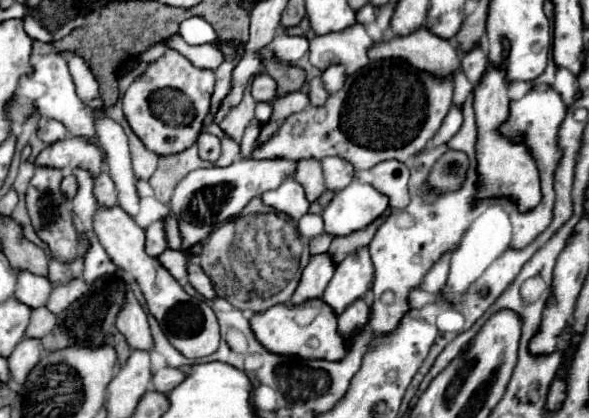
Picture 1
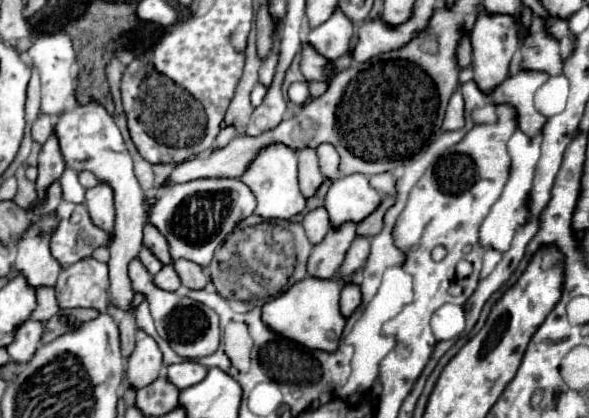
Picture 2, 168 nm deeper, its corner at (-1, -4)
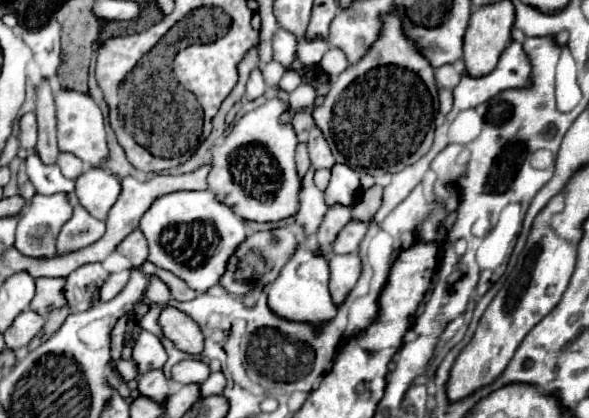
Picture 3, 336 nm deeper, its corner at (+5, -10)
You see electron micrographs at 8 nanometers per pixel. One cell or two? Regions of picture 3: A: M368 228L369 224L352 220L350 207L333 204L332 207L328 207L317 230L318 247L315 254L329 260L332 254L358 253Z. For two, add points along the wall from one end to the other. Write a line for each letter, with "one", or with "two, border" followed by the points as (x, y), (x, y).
A: two, border (351, 220), (333, 240), (332, 253)

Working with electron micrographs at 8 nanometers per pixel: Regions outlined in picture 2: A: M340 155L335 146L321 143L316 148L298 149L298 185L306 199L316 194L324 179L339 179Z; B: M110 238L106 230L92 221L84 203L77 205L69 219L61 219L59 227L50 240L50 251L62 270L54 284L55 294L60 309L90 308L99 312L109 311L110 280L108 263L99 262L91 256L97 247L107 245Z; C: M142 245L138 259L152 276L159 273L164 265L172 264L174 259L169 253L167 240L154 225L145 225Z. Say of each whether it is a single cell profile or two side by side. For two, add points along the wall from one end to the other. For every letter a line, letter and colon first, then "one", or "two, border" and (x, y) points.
A: two, border (316, 148), (319, 170), (324, 178)
B: two, border (90, 256), (85, 256), (73, 264), (65, 265), (62, 268)
C: two, border (144, 246), (150, 250), (163, 266)

